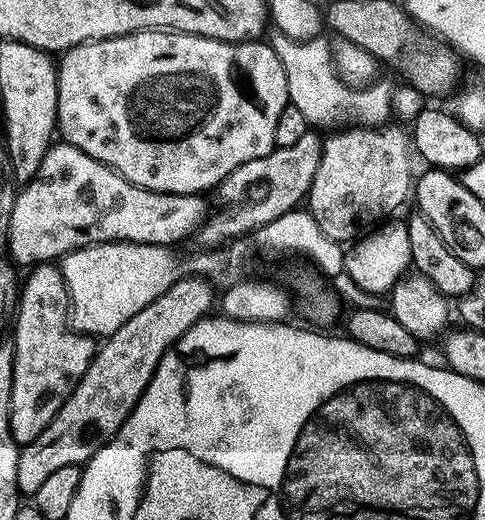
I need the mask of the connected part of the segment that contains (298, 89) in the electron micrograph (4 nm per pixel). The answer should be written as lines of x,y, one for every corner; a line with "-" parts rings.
277,30
269,34
269,48
282,61
287,75
289,104
296,106
306,118
308,125
316,129
321,129
320,127
336,129
349,121
366,127
380,127
387,124
392,113
395,84
392,85
390,80
382,77
365,88
347,86
337,76
332,64
330,44
323,39
317,37
308,41
296,41

